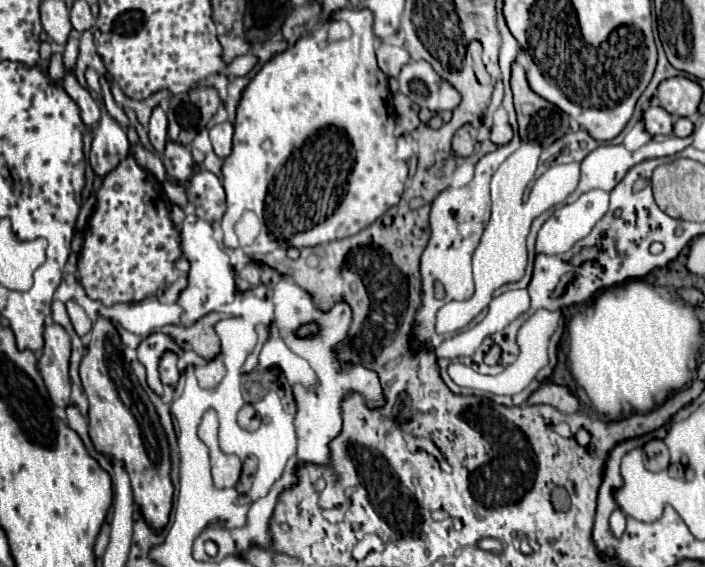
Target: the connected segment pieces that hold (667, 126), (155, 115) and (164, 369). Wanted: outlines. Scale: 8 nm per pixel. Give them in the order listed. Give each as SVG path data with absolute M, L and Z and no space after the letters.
M648 107L642 115L646 133L654 135L670 135L672 133L672 115L662 107Z
M156 105L156 109L152 111L150 125L148 125L148 135L150 135L150 141L152 141L154 149L158 153L162 153L164 151L164 143L168 139L168 121L166 121L166 115L164 115L160 105Z
M166 351L162 357L160 357L160 381L164 385L170 385L174 387L178 383L178 377L180 377L180 371L176 367L176 361L178 361L178 355L172 353L172 351Z

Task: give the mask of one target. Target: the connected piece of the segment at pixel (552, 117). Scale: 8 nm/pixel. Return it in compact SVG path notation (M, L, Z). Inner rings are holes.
M518 61L512 63L510 85L518 115L518 135L522 141L548 147L570 131L568 115L562 113L556 105L532 93L526 81L526 73Z

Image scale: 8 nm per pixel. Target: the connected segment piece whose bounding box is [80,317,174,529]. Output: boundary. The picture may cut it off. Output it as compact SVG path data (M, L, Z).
M98 317L90 331L90 343L80 365L82 385L90 401L90 437L100 453L122 461L132 481L134 501L144 519L154 529L162 529L168 523L174 491L170 481L170 449L158 413L140 387L132 367L124 361L122 347L124 345L112 321Z

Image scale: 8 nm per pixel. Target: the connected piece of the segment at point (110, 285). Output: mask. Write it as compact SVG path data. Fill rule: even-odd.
M132 155L126 157L102 179L96 193L96 207L84 227L84 245L78 255L80 283L88 297L104 305L142 301L166 287L164 279L180 255L180 233L172 225L168 197Z

